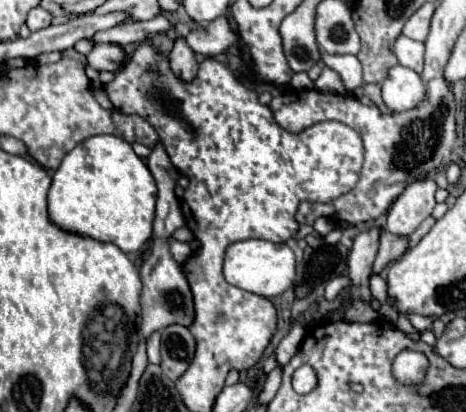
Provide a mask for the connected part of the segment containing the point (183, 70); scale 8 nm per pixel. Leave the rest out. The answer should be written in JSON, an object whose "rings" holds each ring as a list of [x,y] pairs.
{"rings":[[[178,39],[174,43],[174,49],[170,53],[170,67],[174,75],[182,81],[192,81],[198,71],[198,61],[194,59],[194,51],[186,45],[184,39]]]}

